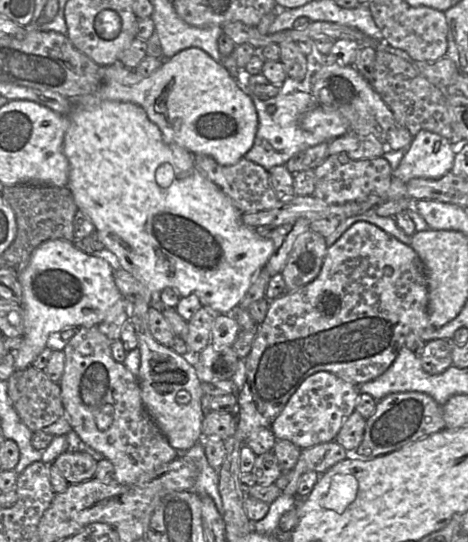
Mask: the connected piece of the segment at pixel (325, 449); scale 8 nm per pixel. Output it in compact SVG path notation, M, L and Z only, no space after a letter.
M335 440L302 449L295 467L289 472L289 482L282 493L297 497L300 478L309 471L323 474L338 462L346 459L349 452Z

